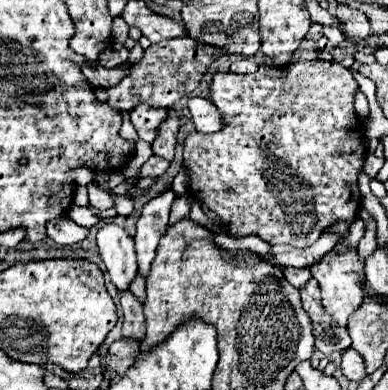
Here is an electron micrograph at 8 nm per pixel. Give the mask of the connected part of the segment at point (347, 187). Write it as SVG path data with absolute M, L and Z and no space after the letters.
M319 58L309 60L309 62L299 60L281 70L275 66L259 66L259 70L255 74L247 74L247 76L239 76L239 74L231 74L231 72L215 74L213 82L211 82L211 102L219 108L219 112L225 120L225 128L215 134L201 134L195 130L187 136L187 142L183 148L183 164L189 166L189 176L191 176L189 194L195 200L203 202L209 210L213 210L221 218L221 222L225 224L225 228L231 236L235 236L235 238L259 236L267 244L289 244L295 248L307 248L313 242L317 242L317 238L325 232L325 228L329 228L337 220L353 222L361 208L357 176L359 176L365 156L367 156L365 154L365 130L353 110L355 90L357 90L357 82L347 68L343 68L337 62L327 62L327 60L319 60Z

